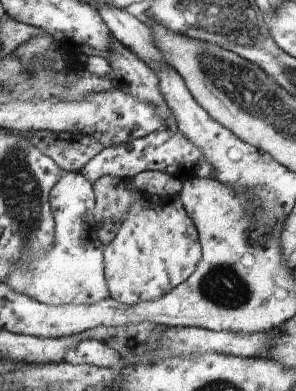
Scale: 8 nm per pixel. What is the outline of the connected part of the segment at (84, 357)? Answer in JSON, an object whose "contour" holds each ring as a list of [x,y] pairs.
{"contour":[[[81,340],[75,349],[69,349],[64,362],[73,365],[95,365],[103,368],[113,368],[118,370],[117,362],[120,362],[120,354],[114,349],[110,349],[105,343],[97,340]]]}

